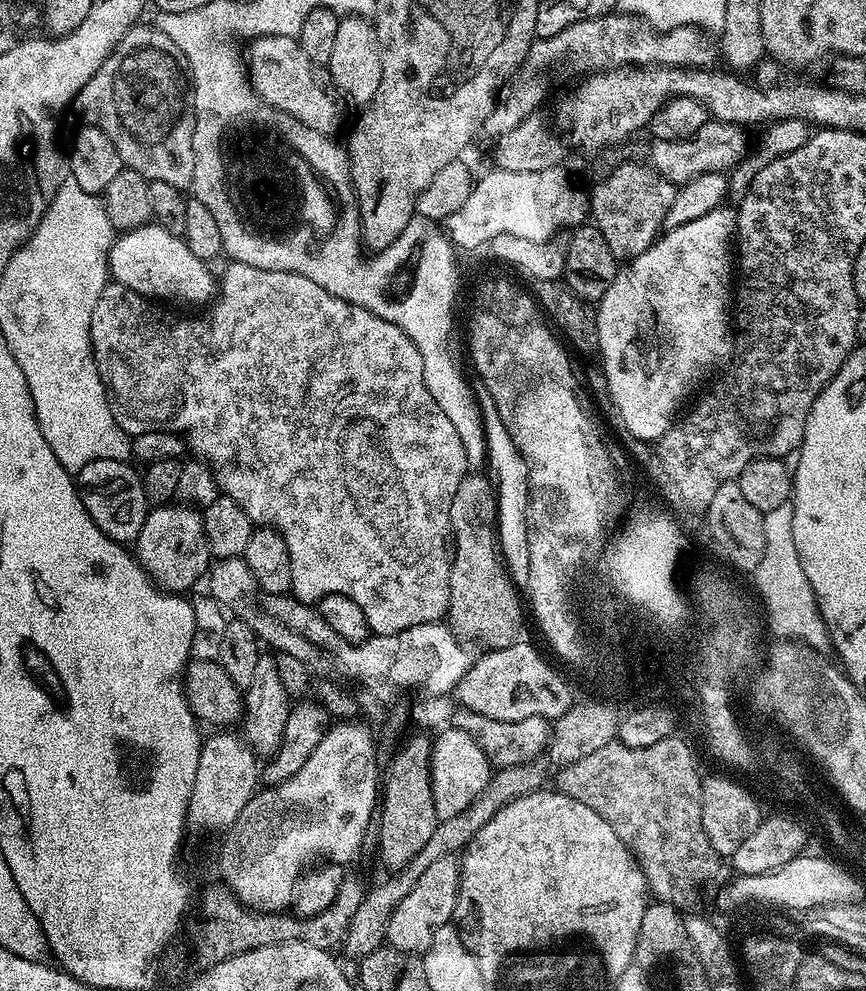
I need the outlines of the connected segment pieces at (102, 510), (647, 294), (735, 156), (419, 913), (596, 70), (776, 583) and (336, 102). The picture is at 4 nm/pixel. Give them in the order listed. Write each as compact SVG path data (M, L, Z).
M95 460L74 476L90 518L109 538L121 542L135 541L150 507L144 496L141 473L135 472L130 465L123 460Z
M719 206L710 210L709 213L703 214L700 218L696 218L694 221L686 222L684 225L678 225L676 228L669 228L658 239L648 247L648 249L642 254L638 254L627 266L621 267L616 273L614 282L606 290L606 294L598 302L598 307L595 309L596 313L596 334L599 340L598 355L604 359L604 380L608 383L608 396L612 399L612 404L616 407L616 412L620 415L620 420L624 423L624 428L633 436L636 440L652 440L651 442L659 441L661 436L664 436L666 430L672 427L674 421L677 419L678 413L685 407L684 399L707 378L711 372L719 373L721 369L725 367L733 359L734 351L732 352L732 332L734 333L734 324L730 319L730 309L734 304L734 237L736 234L736 213L730 207Z
M710 118L702 126L698 126L693 136L687 136L681 140L653 139L651 167L677 186L686 184L689 180L707 172L725 173L738 165L746 155L744 132L745 129L739 124Z
M449 854L437 858L422 873L422 878L414 882L414 890L410 890L410 894L406 894L406 898L402 898L402 902L398 902L398 906L390 914L387 943L403 952L427 952L434 939L434 930L449 923L457 915L456 895L459 889L460 865L457 857Z
M613 10L605 15L602 16L589 16L586 20L578 20L571 24L570 26L566 26L564 30L554 34L553 36L546 36L543 38L536 38L533 39L533 42L528 47L528 53L525 54L524 59L520 61L519 66L516 67L516 71L512 73L511 76L508 77L505 85L503 88L500 89L498 93L498 103L493 108L492 113L488 115L483 122L483 131L492 132L491 134L499 134L505 132L506 130L510 130L514 126L518 126L521 124L522 121L528 116L533 115L537 111L536 108L539 106L540 103L543 102L544 99L548 96L548 91L552 88L552 83L555 82L559 76L580 76L583 77L585 74L599 74L605 70L611 70L614 68L623 68L625 66L639 66L641 68L650 68L653 66L659 66L661 68L706 68L709 67L713 62L712 59L717 59L718 52L717 49L714 47L713 41L712 44L708 40L709 37L705 35L703 31L699 28L672 28L668 32L661 32L657 29L648 27L647 24L644 23L643 20L631 15L631 14L621 14L619 11Z
M791 503L783 504L764 513L766 526L766 550L762 550L762 562L758 562L754 573L756 588L764 599L764 608L776 628L785 632L792 642L805 644L816 652L829 651L828 627L818 610L814 590L806 582L802 562L798 558L798 549L794 547L794 510Z
M257 36L255 39L251 41L252 44L248 48L248 64L246 63L246 76L252 85L253 92L256 93L257 97L261 101L264 100L269 104L272 108L277 108L277 113L293 116L294 118L298 118L300 122L302 122L306 127L310 130L314 130L315 132L322 132L325 134L336 134L332 132L336 132L340 128L340 123L344 120L344 112L340 109L340 104L342 105L341 97L338 95L338 89L335 84L332 83L332 77L328 74L328 69L323 64L315 64L313 60L310 58L306 58L306 54L302 50L302 46L300 45L299 39L295 36Z

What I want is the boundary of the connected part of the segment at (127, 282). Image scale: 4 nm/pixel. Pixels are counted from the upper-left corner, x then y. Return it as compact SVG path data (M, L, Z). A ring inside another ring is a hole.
M160 222L121 231L108 252L108 270L115 283L122 284L156 302L173 300L176 304L207 305L217 295L218 280L209 265L186 246L183 235L171 232Z

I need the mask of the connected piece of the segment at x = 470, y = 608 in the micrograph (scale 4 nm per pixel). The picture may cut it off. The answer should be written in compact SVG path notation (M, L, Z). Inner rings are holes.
M480 470L469 471L454 490L450 502L450 536L454 541L450 570L450 598L446 623L457 638L477 640L485 649L505 648L521 639L520 627L526 618L522 596L512 583L504 558L500 555L500 537L496 527L496 489Z

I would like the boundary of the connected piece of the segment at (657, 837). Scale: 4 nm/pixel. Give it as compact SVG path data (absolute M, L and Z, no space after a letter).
M680 734L662 738L654 746L645 748L627 748L625 744L613 742L602 746L600 750L578 758L563 769L564 784L562 790L578 802L590 806L594 814L606 818L628 845L637 860L640 861L644 876L648 880L651 895L657 901L672 904L675 908L688 910L696 900L696 891L700 888L700 879L707 874L708 868L718 863L712 847L704 839L700 830L700 781L701 773L696 773L696 760Z

